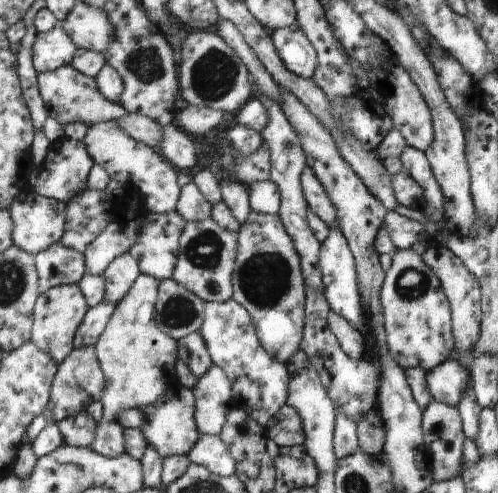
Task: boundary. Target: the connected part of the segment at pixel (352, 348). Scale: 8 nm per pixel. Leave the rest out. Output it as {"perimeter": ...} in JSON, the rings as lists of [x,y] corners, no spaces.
{"perimeter":[[[330,310],[327,314],[327,321],[339,347],[354,360],[367,357],[365,354],[365,338],[362,333],[354,328],[343,316]]]}

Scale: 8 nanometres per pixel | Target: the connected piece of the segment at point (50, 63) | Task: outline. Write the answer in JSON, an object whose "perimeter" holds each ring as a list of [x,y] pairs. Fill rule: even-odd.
{"perimeter":[[[60,23],[48,32],[37,33],[31,54],[35,71],[45,73],[71,64],[77,49]]]}

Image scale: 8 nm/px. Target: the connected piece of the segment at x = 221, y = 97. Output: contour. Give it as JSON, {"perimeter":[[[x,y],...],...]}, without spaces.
{"perimeter":[[[214,29],[180,36],[176,45],[180,47],[182,58],[180,74],[177,76],[179,97],[189,105],[236,114],[252,98],[254,84],[246,65]]]}

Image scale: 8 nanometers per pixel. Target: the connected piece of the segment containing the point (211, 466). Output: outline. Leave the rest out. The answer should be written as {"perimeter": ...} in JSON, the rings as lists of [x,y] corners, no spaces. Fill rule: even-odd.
{"perimeter":[[[200,435],[186,456],[191,463],[205,466],[212,474],[223,477],[235,474],[236,461],[219,435]]]}

